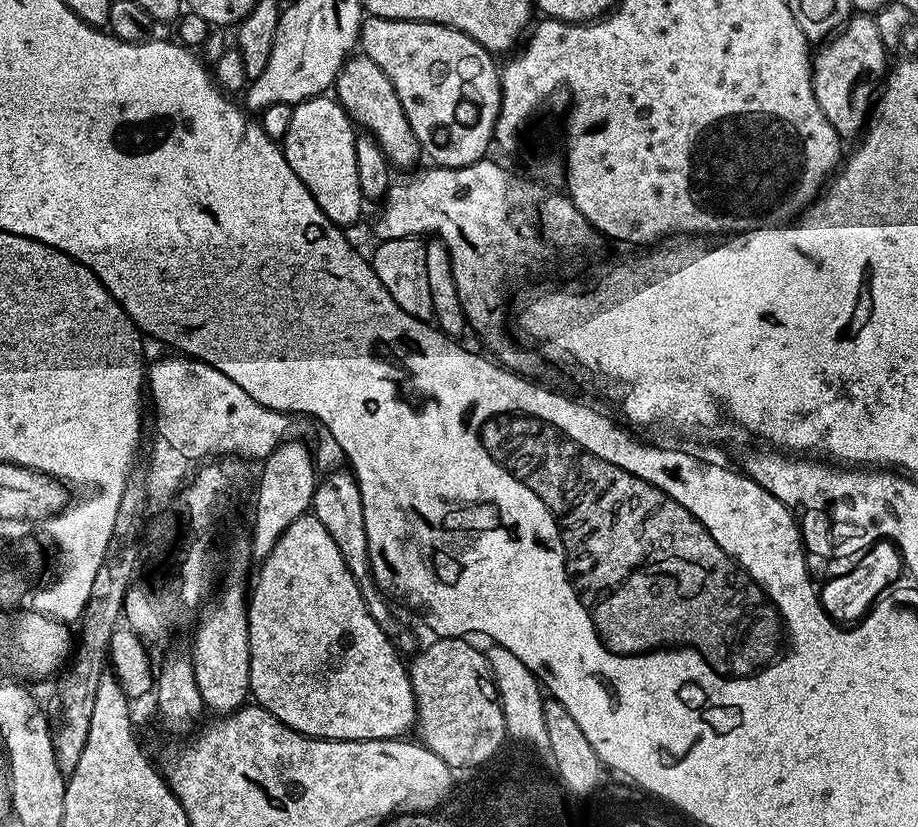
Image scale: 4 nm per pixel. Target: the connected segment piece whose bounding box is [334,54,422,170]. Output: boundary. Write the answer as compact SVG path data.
M353 54L348 57L348 61L336 75L334 99L348 113L353 125L359 126L367 135L376 139L393 169L411 169L415 165L412 163L421 159L422 149L412 129L412 122L402 110L402 102L390 78L386 78L384 71L369 56Z

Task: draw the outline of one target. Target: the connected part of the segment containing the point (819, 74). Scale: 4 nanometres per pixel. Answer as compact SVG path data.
M868 14L853 15L821 48L824 49L812 56L812 85L818 106L822 106L822 114L826 114L830 126L834 126L841 138L859 137L869 119L874 92L872 96L871 86L856 84L856 80L868 80L871 76L883 77L890 64L889 53L884 47L875 19Z

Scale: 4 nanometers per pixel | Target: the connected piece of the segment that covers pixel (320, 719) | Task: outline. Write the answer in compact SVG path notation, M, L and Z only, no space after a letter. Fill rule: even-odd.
M311 514L290 522L259 568L256 585L251 585L250 599L247 601L251 699L295 732L300 732L303 736L314 736L317 740L395 740L411 733L416 722L416 699L405 661L400 661L400 656L392 645L393 637L384 632L378 622L374 622L360 593L360 581L354 578L354 574L350 574L342 553L338 551L334 538L330 538L326 526L322 526L322 522L318 522L318 518Z

